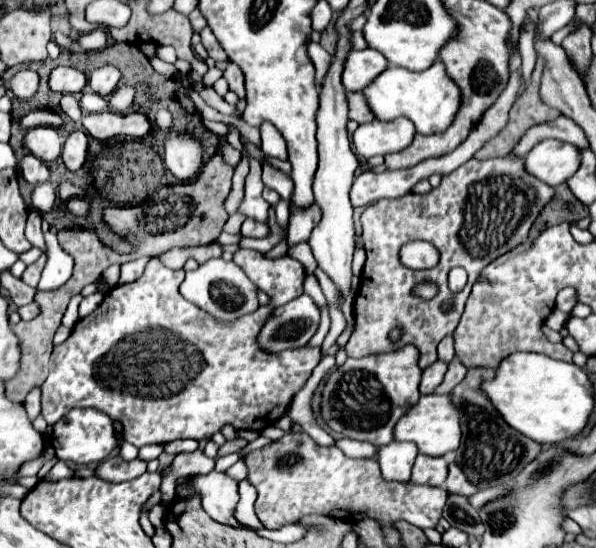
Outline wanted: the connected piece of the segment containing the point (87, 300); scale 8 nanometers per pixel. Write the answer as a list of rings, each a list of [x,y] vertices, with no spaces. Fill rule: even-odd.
[[[94,293],[85,297],[79,306],[79,317],[85,318],[90,315],[100,305],[103,299],[104,295],[101,293]]]

